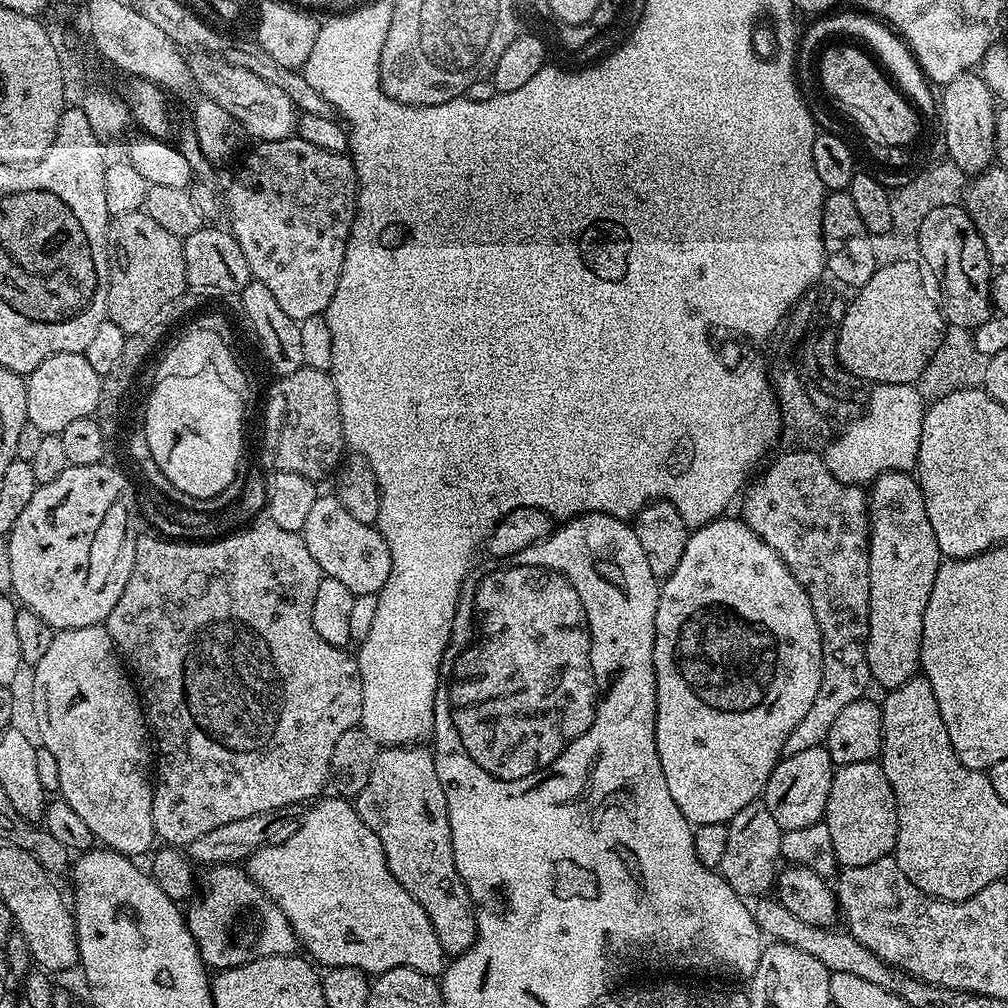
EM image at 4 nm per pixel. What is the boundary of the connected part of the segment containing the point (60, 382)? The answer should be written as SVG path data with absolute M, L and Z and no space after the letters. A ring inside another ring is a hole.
M83 352L54 354L46 358L26 376L28 423L38 426L42 433L59 434L63 428L70 426L70 422L93 415L99 406L101 379L94 374Z

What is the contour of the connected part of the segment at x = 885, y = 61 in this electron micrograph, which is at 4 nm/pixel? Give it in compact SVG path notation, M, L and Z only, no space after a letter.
M840 10L835 14L828 14L823 18L813 19L816 21L814 21L805 32L803 29L802 35L799 37L798 50L819 57L822 49L825 46L831 45L837 38L851 38L853 41L863 45L863 47L879 61L885 73L894 81L896 87L908 97L909 101L911 101L921 113L935 113L938 108L938 100L934 92L932 96L932 91L934 91L933 85L920 68L920 63L917 62L916 56L912 53L912 49L909 48L907 44L903 48L900 48L900 44L896 44L897 33L893 31L887 23L881 22L877 17L871 14L865 14L859 10L844 11L845 10Z

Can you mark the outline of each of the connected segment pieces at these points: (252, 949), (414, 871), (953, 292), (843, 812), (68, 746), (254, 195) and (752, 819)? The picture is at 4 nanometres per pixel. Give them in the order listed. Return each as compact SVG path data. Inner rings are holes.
M221 864L207 869L204 896L197 895L186 908L190 934L196 939L205 965L212 970L237 968L246 962L271 956L290 956L297 951L296 931L243 867Z
M384 746L376 753L374 770L370 770L370 779L366 782L362 794L354 797L357 814L378 834L378 842L382 842L382 850L386 854L386 862L390 866L390 874L398 878L398 882L426 910L434 932L438 934L438 942L442 942L445 957L455 958L468 951L476 941L476 908L472 905L470 894L466 890L466 882L458 874L454 866L454 850L452 849L452 831L446 806L446 794L442 790L442 782L438 782L436 757L424 746Z
M953 202L950 206L938 206L930 210L930 214L922 218L916 247L923 267L929 273L932 271L940 275L940 288L944 291L942 311L945 321L951 327L974 330L994 315L994 269L986 254L986 245L982 243L982 234L978 234L978 226L974 226L964 207Z
M876 760L841 764L833 771L830 798L826 798L823 824L830 830L837 865L870 866L878 858L892 856L898 838L898 806L894 790Z
M104 624L61 628L55 633L42 658L31 669L32 712L36 715L39 743L58 762L59 795L90 826L93 837L103 847L129 858L140 855L156 836L152 821L152 785L150 779L150 729L146 712L133 677L126 671Z
M293 134L284 140L266 140L255 145L256 149L244 160L244 165L236 172L236 177L228 184L228 200L226 196L226 221L233 238L242 246L242 254L246 254L246 262L250 262L253 280L267 286L278 306L282 306L285 314L290 314L297 322L312 315L321 315L330 306L330 298L334 298L334 290L338 290L338 274L342 274L342 262L346 258L346 242L350 238L350 230L356 213L356 171L351 159L345 153L321 150L318 146L310 146L310 142L301 140Z
M763 799L755 800L750 802L750 806L742 806L742 810L734 814L734 818L728 821L727 826L726 854L718 869L720 875L739 896L760 898L771 893L782 864L780 854L782 829L778 822L774 822L774 814L770 814Z

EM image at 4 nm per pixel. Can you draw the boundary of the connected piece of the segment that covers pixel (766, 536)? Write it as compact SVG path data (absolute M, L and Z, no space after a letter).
M786 452L778 460L774 461L760 477L758 476L759 475L747 485L746 491L743 493L742 501L744 500L744 505L741 506L741 513L739 512L739 515L742 517L744 524L750 526L750 530L752 530L754 534L758 534L758 538L762 538L762 542L766 542L766 546L770 546L780 555L782 562L790 570L790 574L794 574L794 578L798 578L798 582L801 586L808 591L810 606L814 610L814 618L818 622L818 630L822 634L822 686L818 686L818 695L814 697L814 702L810 705L810 710L806 710L806 715L802 718L802 722L798 722L798 726L794 726L794 730L790 730L790 738L786 738L786 746L784 747L783 755L789 756L790 754L799 754L801 750L814 750L815 748L827 745L830 726L834 726L838 714L842 714L842 710L846 710L846 706L850 706L850 702L865 699L867 692L864 691L867 690L868 684L871 685L873 683L872 675L870 674L870 666L866 658L868 619L870 618L868 492L859 484L838 482L838 478L835 474L825 466L823 455L816 453L815 456L812 452Z

